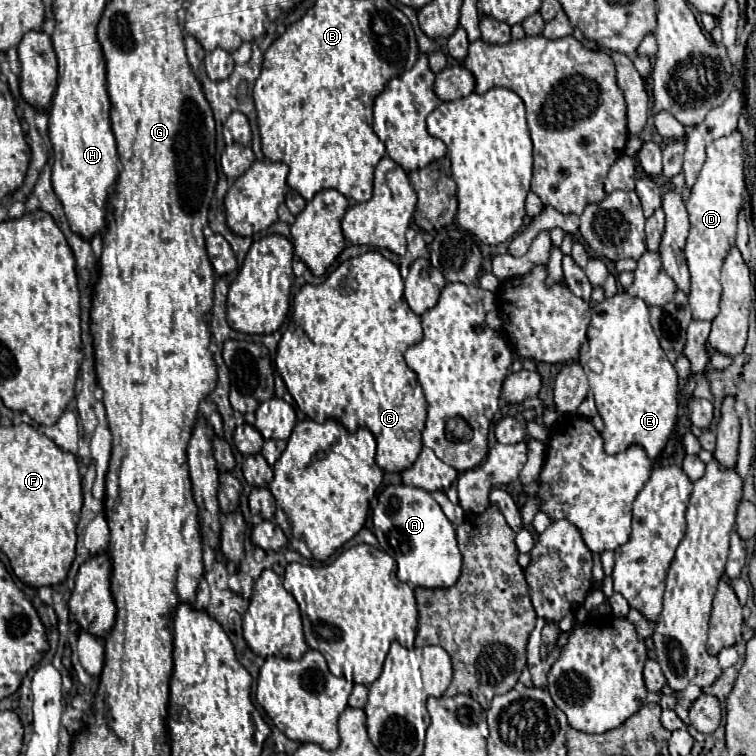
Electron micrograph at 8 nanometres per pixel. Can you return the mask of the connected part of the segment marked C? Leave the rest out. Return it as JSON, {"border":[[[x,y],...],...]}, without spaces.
{"border":[[[365,252],[361,256],[355,256],[355,258],[349,258],[345,262],[341,262],[321,284],[305,284],[299,294],[295,296],[293,300],[293,318],[289,322],[289,328],[283,332],[279,344],[277,344],[277,356],[275,356],[275,364],[277,364],[277,370],[289,390],[289,394],[293,396],[297,408],[301,412],[305,412],[311,420],[315,422],[325,422],[329,418],[335,418],[339,420],[349,432],[355,432],[359,426],[365,426],[373,432],[375,440],[377,440],[377,456],[375,456],[375,462],[381,470],[387,470],[387,472],[401,472],[405,468],[409,468],[421,448],[423,448],[423,442],[421,442],[421,432],[425,428],[425,418],[427,418],[427,402],[425,402],[425,396],[423,396],[423,390],[421,390],[421,384],[417,380],[417,374],[407,366],[407,362],[403,360],[403,354],[409,346],[417,344],[419,340],[423,338],[423,328],[421,328],[421,320],[419,316],[409,308],[409,304],[405,302],[405,296],[403,296],[403,278],[399,274],[399,268],[397,264],[393,264],[391,260],[387,260],[381,252]]]}

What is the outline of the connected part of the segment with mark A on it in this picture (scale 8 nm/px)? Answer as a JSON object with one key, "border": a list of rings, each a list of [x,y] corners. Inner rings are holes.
{"border":[[[405,484],[387,486],[377,496],[371,520],[381,550],[399,564],[397,576],[401,582],[425,588],[447,588],[457,582],[461,574],[461,552],[457,548],[455,528],[427,490]]]}

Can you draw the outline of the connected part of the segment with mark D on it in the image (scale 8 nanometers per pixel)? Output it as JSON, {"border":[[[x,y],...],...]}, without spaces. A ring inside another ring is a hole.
{"border":[[[735,130],[731,136],[719,138],[707,146],[707,160],[691,188],[687,200],[689,212],[689,236],[685,242],[685,258],[691,274],[689,306],[695,320],[713,320],[719,314],[721,282],[719,272],[729,248],[735,244],[737,232],[737,210],[741,208],[741,192],[745,188],[745,166],[743,166],[743,136]]]}

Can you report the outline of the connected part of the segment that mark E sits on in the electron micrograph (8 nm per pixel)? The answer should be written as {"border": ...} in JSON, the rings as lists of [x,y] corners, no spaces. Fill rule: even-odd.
{"border":[[[617,292],[593,306],[587,344],[581,348],[579,364],[583,366],[589,386],[603,418],[605,452],[617,454],[631,444],[641,444],[649,458],[655,458],[667,444],[677,420],[677,372],[665,358],[659,340],[649,322],[649,308],[641,298]],[[589,360],[599,360],[601,370],[593,372]]]}

